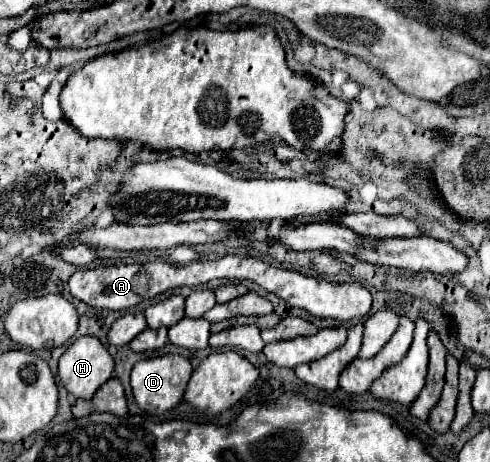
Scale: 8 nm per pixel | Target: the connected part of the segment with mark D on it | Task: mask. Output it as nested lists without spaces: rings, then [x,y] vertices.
[[[165,354],[165,356],[155,356],[155,358],[137,362],[131,372],[131,386],[139,408],[145,410],[147,414],[163,414],[175,408],[183,400],[183,392],[187,388],[191,372],[193,372],[193,366],[189,358],[179,354]]]

